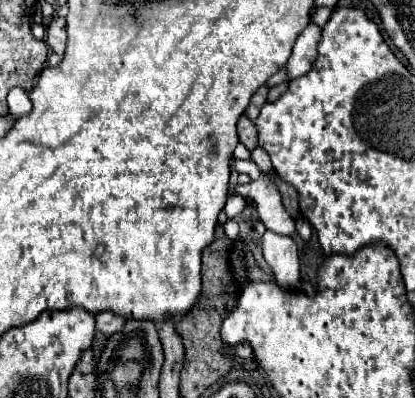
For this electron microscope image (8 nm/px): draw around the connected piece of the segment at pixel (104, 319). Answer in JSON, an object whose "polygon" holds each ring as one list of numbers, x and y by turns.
{"polygon":[[101,312,101,314,95,314,95,322,97,322,97,330,103,332,105,336,121,330,121,326,125,324,123,318,117,318,115,314,109,314,109,312]]}

